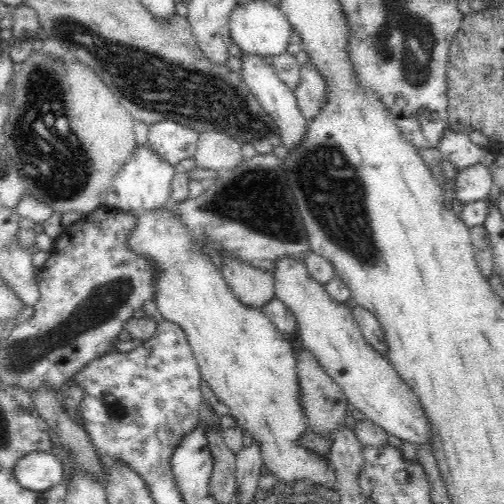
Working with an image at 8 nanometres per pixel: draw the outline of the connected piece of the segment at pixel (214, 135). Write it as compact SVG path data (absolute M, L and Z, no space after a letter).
M222 132L199 133L194 159L200 168L214 170L219 174L236 168L242 161L241 146L236 139Z

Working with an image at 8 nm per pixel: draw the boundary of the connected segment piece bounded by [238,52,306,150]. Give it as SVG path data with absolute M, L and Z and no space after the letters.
M240 52L238 56L241 61L240 76L250 89L250 92L258 99L261 107L275 120L279 126L283 145L290 150L300 144L300 140L304 140L304 130L306 130L306 119L302 117L298 105L296 105L296 97L290 87L284 85L278 76L274 73L272 65L267 65L263 57L258 57L245 52Z

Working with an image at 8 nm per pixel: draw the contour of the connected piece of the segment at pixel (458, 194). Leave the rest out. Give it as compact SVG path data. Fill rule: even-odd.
M476 162L472 166L468 165L458 170L452 196L462 204L482 200L489 196L493 185L492 168L484 162Z

